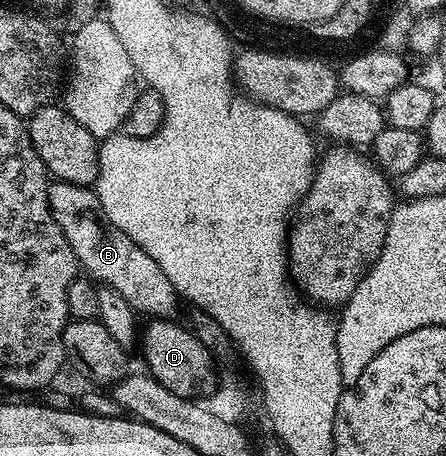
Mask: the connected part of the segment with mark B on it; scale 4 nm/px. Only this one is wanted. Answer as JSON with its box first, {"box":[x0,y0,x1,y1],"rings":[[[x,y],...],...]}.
{"box":[48,180,178,319],"rings":[[[53,180],[48,187],[48,202],[58,227],[62,227],[62,235],[66,235],[74,251],[79,268],[91,280],[114,288],[137,314],[145,313],[145,318],[172,319],[177,316],[178,294],[166,271],[162,271],[162,267],[158,267],[130,235],[118,231],[118,227],[100,212],[95,188]]]}

